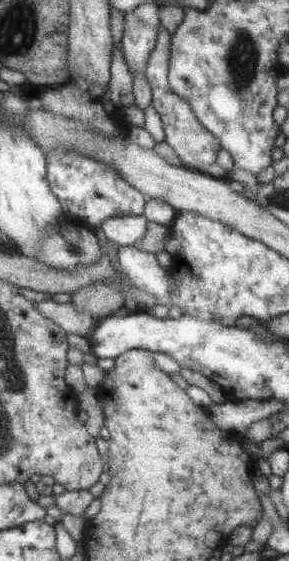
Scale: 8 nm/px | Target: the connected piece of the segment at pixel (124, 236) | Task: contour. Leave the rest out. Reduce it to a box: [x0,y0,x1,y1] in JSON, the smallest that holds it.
[95,215,148,246]

